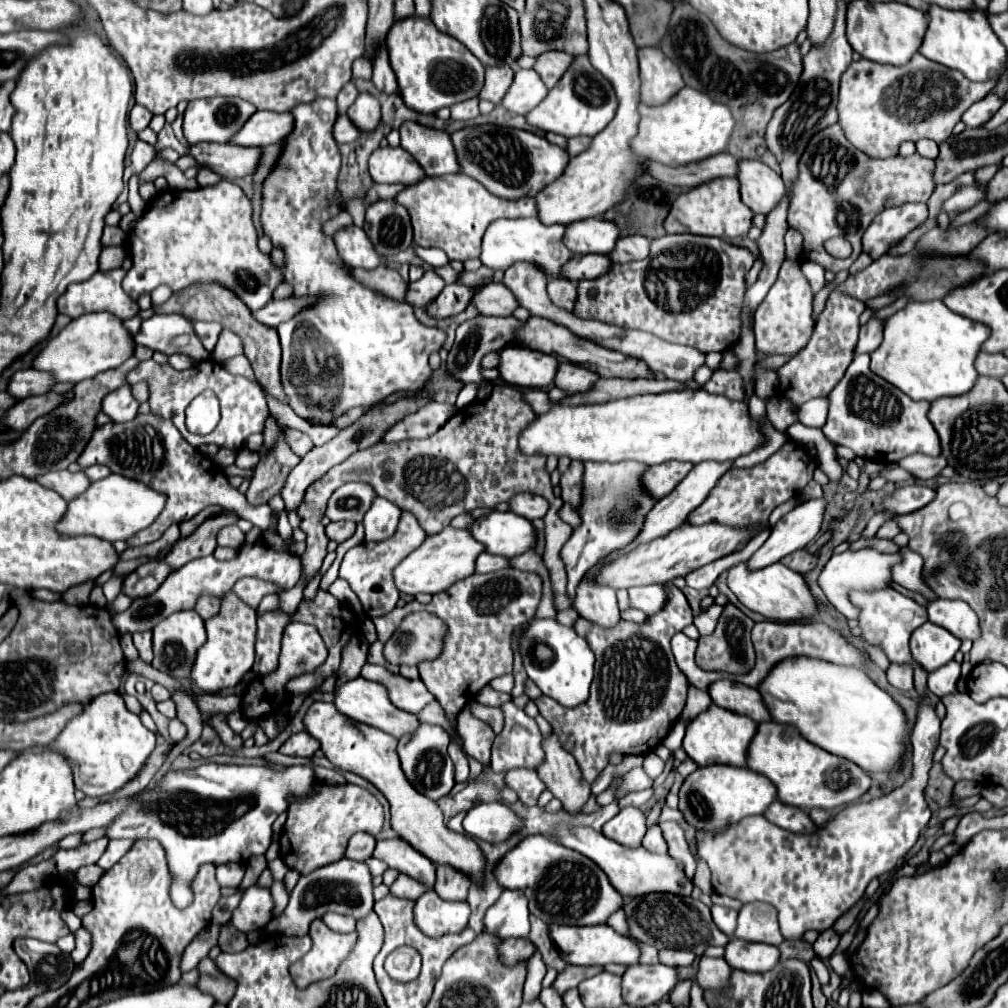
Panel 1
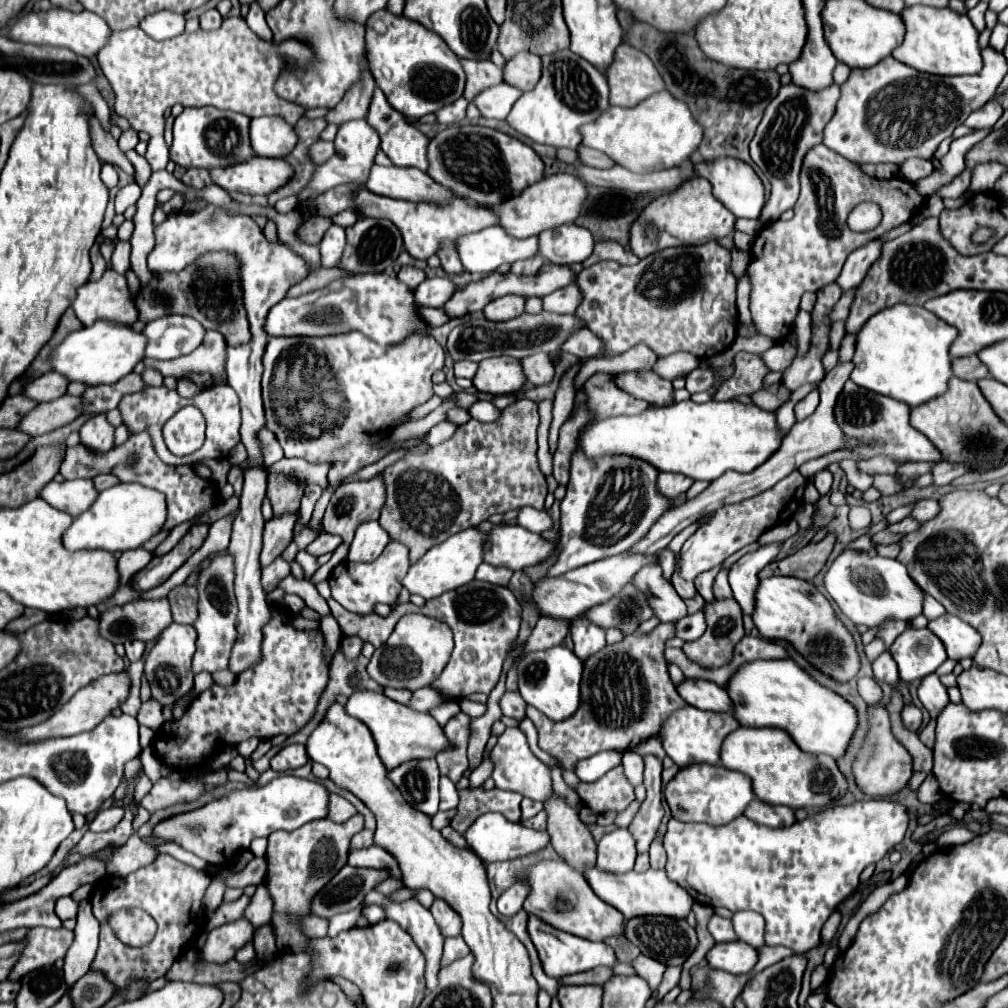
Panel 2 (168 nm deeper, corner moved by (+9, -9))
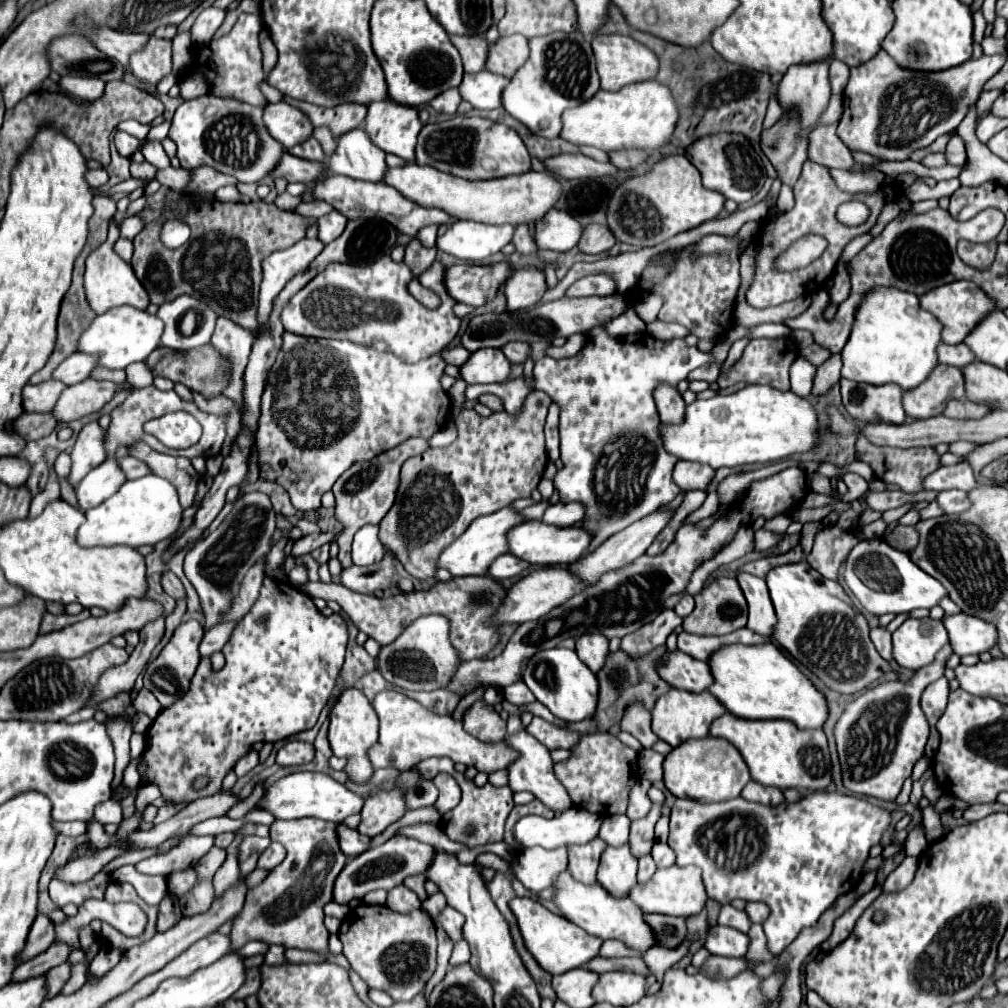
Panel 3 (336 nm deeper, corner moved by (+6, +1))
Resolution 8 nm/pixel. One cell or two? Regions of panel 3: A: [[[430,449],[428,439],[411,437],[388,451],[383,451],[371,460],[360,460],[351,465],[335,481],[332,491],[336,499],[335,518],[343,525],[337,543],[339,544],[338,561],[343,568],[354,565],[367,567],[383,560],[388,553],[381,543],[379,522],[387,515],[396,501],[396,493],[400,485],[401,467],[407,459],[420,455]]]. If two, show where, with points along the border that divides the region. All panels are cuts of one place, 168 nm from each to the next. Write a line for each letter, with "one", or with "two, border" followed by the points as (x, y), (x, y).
A: two, border (378, 526), (375, 524), (364, 524), (354, 534), (351, 542), (351, 559), (353, 563)

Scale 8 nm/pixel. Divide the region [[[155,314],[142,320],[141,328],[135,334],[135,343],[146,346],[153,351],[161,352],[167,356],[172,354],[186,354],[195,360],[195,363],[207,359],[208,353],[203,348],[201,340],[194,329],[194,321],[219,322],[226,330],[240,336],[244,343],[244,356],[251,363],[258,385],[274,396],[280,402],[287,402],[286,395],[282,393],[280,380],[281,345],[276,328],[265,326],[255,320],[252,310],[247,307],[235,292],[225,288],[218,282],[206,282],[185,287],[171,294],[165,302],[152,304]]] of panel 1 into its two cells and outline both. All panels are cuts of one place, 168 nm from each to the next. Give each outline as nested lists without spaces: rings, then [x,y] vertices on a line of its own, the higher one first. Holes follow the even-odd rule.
[[[206,282],[185,287],[171,294],[165,302],[152,304],[155,314],[180,313],[189,317],[191,321],[219,322],[226,330],[240,336],[244,343],[244,356],[251,363],[254,376],[257,377],[258,385],[274,396],[280,402],[287,402],[286,395],[282,393],[280,380],[281,345],[276,328],[265,326],[255,320],[252,310],[247,307],[235,292],[225,288],[218,282]]]
[[[180,313],[153,314],[142,320],[134,336],[135,343],[167,356],[186,354],[195,363],[207,359],[208,353],[194,329],[194,321]]]

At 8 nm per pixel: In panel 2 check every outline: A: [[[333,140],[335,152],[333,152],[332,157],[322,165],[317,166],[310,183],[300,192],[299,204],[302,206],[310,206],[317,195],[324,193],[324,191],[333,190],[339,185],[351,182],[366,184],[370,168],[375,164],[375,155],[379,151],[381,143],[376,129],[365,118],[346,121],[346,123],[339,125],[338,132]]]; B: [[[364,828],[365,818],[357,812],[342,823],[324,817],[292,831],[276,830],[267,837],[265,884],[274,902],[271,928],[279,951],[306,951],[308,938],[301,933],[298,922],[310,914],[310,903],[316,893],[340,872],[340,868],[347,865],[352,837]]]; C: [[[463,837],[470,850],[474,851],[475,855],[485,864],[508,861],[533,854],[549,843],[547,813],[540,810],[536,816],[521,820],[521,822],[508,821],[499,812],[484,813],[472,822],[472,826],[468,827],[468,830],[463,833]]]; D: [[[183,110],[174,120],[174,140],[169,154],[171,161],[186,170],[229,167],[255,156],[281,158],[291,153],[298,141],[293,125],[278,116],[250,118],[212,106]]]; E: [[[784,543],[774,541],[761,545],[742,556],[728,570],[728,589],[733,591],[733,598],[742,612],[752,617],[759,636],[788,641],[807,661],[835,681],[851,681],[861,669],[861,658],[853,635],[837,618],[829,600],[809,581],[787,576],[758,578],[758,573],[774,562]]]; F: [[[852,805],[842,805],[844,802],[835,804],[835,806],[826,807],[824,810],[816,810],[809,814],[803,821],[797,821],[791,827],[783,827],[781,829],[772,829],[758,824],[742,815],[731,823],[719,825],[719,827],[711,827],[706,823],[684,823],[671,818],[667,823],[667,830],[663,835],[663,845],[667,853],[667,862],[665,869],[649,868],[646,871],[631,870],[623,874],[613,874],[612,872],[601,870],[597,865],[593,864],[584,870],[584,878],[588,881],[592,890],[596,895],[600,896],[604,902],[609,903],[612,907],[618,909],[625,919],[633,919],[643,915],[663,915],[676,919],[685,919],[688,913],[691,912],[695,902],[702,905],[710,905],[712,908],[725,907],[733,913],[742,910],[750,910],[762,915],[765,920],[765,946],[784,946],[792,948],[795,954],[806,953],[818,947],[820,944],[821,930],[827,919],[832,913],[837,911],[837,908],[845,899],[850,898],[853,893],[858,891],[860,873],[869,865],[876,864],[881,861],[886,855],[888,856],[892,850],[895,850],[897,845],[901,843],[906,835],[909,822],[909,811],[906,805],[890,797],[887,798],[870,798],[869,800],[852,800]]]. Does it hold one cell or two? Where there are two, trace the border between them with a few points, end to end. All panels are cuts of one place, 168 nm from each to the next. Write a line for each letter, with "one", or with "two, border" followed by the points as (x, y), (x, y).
A: one
B: one
C: two, border (521, 822), (538, 830), (546, 830)
D: two, border (251, 118), (248, 124), (248, 143), (255, 155)
E: two, border (759, 580), (754, 592), (754, 605), (751, 615)
F: two, border (665, 869), (667, 876), (677, 882), (695, 901)

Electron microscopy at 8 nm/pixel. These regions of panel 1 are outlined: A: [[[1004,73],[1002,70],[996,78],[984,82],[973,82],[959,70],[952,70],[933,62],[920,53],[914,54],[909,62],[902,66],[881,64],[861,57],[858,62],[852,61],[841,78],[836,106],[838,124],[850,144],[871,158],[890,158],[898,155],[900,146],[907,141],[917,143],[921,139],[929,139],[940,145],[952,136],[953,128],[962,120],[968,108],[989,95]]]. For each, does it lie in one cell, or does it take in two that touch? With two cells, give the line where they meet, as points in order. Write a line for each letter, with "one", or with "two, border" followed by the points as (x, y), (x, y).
A: one

